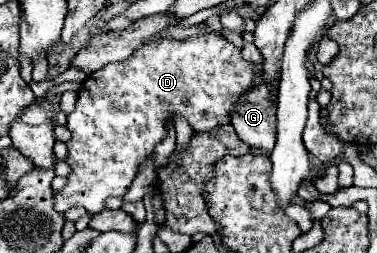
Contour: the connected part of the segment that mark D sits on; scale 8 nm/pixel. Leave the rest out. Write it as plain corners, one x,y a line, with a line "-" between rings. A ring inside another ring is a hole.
215,31
183,41
161,39
157,43
147,43
129,59
107,63
99,71
91,73
79,89
75,111
67,117
71,139
67,141
65,161
71,167
71,173
67,177
67,185
61,191
55,191
55,211
65,213
75,205
83,205
89,215
101,213
107,197
125,195
137,175
139,165
149,159
155,145
167,135
167,123
173,121
175,113
183,115
193,131
211,131
225,125
229,123
229,111
233,109
235,99
253,87
255,77
255,67
243,61
239,51

